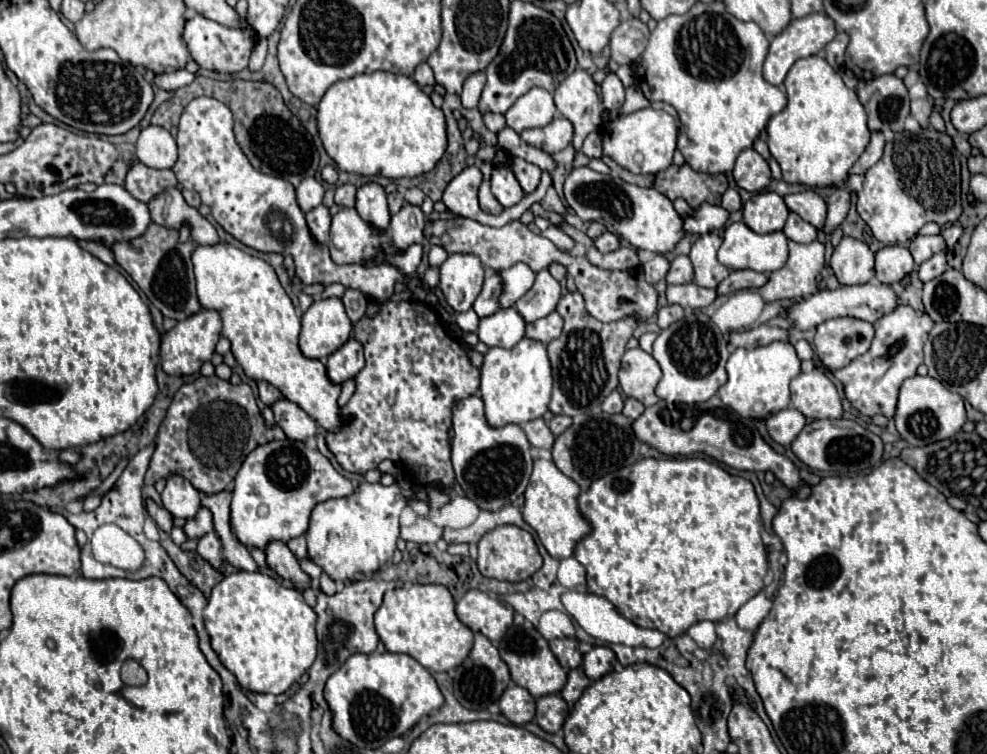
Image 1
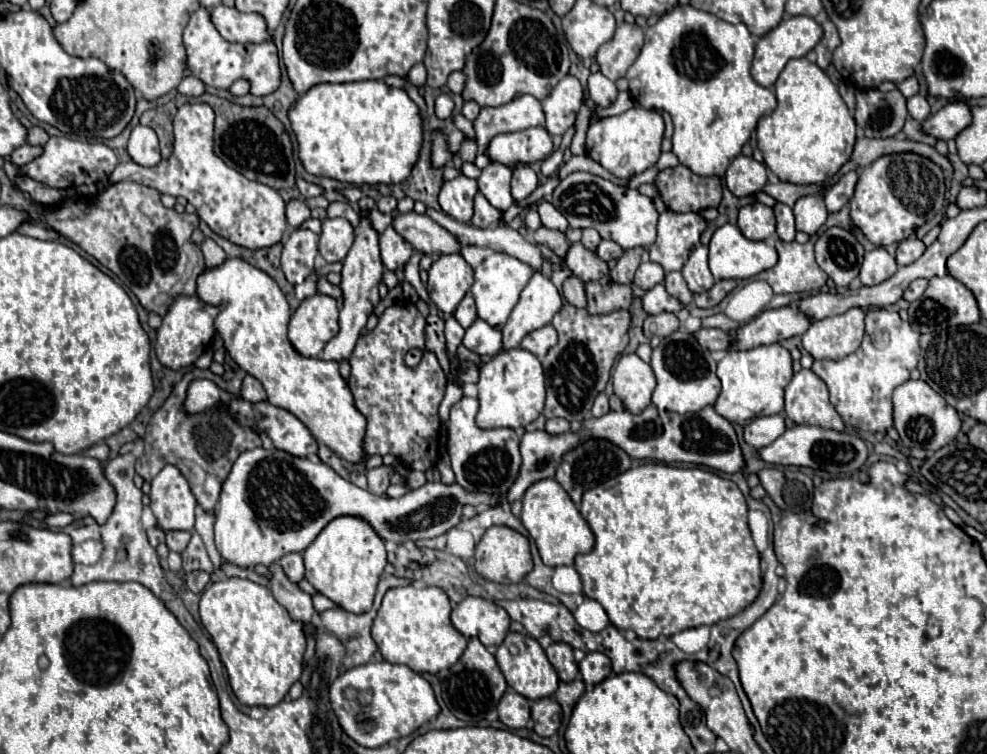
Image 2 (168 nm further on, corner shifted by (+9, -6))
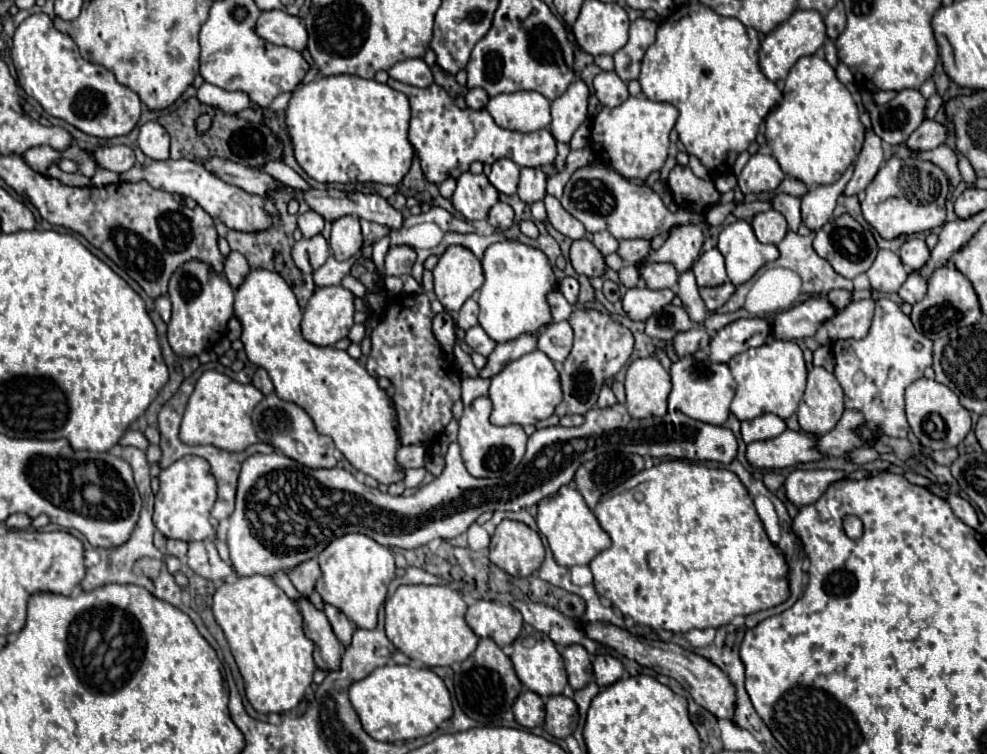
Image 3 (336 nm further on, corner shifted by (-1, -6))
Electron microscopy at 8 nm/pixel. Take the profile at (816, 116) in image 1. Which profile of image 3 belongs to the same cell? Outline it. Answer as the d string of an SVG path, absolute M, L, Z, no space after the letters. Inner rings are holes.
M803 56L789 70L789 76L785 80L783 100L765 118L765 138L767 146L773 152L773 158L779 162L785 174L805 184L833 184L857 158L863 146L865 126L859 120L859 108L851 92L837 80L835 70L827 64L827 60L817 56Z

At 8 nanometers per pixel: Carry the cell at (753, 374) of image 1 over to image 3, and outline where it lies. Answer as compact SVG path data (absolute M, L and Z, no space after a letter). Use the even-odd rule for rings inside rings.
M771 338L767 346L751 348L731 358L729 368L737 380L737 392L731 402L731 412L737 416L737 420L753 420L767 412L787 420L797 410L808 375L803 350L797 346L797 342Z

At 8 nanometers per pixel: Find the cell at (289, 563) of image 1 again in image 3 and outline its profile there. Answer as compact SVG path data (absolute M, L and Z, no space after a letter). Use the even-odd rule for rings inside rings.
M301 598L299 602L301 614L303 614L303 630L305 636L315 642L315 664L323 672L339 670L339 658L343 656L343 644L335 638L331 624L327 622L327 616L313 608L313 604L307 598Z

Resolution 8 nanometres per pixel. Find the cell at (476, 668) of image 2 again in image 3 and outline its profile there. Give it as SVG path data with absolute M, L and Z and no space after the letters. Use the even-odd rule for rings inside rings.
M481 638L477 650L463 660L455 670L455 698L463 712L481 724L499 724L503 712L507 712L519 696L523 684L513 670L511 658L491 640Z

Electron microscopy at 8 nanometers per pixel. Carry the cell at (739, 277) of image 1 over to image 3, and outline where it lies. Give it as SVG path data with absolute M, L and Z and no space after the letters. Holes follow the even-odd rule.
M725 282L723 286L715 286L715 288L699 288L699 294L709 312L719 310L729 300L729 296L733 292L735 292L735 286L731 282Z

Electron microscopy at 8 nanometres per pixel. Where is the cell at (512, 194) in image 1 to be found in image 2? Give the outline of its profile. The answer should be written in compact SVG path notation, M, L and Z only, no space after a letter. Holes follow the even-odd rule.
M491 162L487 168L481 170L479 176L479 192L495 206L497 210L507 210L513 204L511 196L511 168L499 162Z

